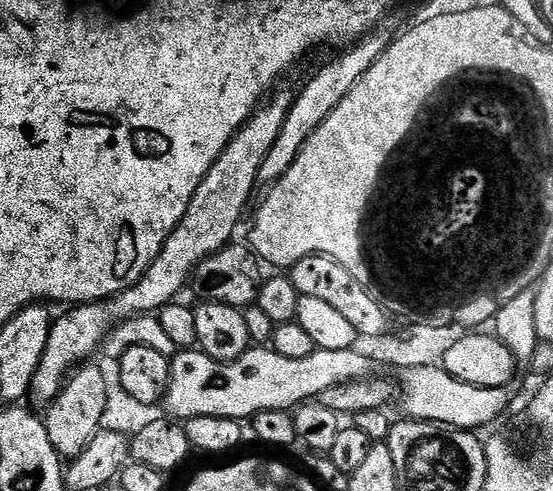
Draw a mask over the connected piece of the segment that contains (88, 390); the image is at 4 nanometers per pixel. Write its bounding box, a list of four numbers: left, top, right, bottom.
[43,362,106,458]

